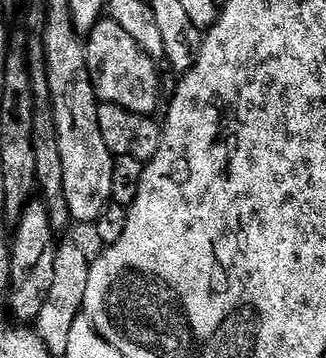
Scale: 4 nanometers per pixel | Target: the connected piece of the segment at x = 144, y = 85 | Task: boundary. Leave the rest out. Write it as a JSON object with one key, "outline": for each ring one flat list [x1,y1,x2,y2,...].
{"outline":[[110,19,99,21,87,34,86,41,88,70,97,98,103,104,122,107,128,113,155,114,160,105,160,81,152,66,155,65,153,58,147,57,138,43,134,43,134,39]]}

